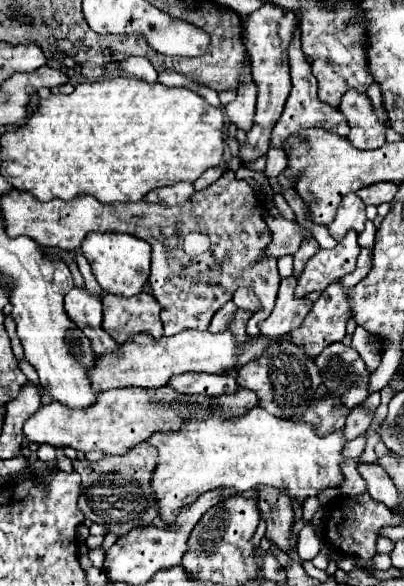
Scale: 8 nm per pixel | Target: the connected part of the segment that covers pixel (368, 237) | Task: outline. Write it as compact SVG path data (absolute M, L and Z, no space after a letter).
M368 220L364 232L358 236L358 244L360 244L362 248L368 248L368 250L370 250L370 248L374 246L374 234L376 234L376 228L374 228L374 224Z

